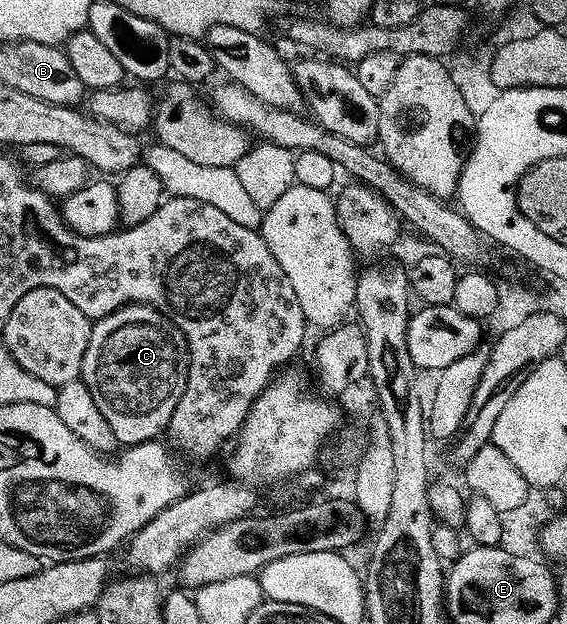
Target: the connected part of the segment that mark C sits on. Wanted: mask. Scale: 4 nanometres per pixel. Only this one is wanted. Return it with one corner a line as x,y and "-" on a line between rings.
128,303
125,307
116,309
112,313
108,313
103,319
93,320
90,336
88,337
88,349
84,353
84,361
82,362
82,374
80,376
83,383
88,385
88,393
92,393
92,401
96,401
96,405
100,408
100,413
104,413
104,421
108,421
108,425
112,425
112,433
115,440
122,445
133,445
135,443
149,443
157,440
158,435
167,430
170,426
170,418
176,409
176,405
180,401
183,389
186,388
186,365
188,356
183,340
176,334
175,328
172,326
166,316
155,311
152,307
147,307
145,303

